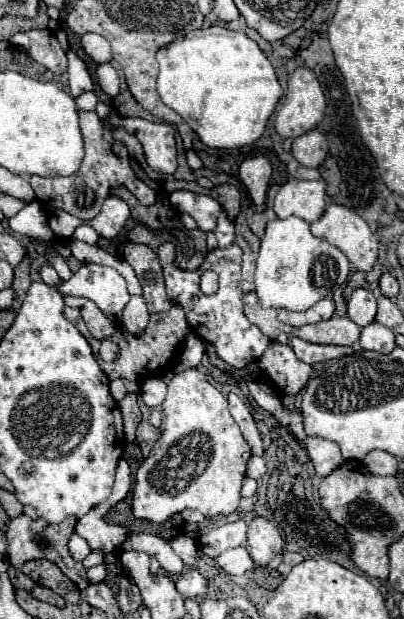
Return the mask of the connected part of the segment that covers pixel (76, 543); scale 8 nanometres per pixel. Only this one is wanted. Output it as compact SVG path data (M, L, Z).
M76 533L70 537L70 543L68 543L68 549L70 549L70 555L76 559L76 561L82 561L84 557L88 557L92 553L92 549L88 547L88 543L78 537Z

